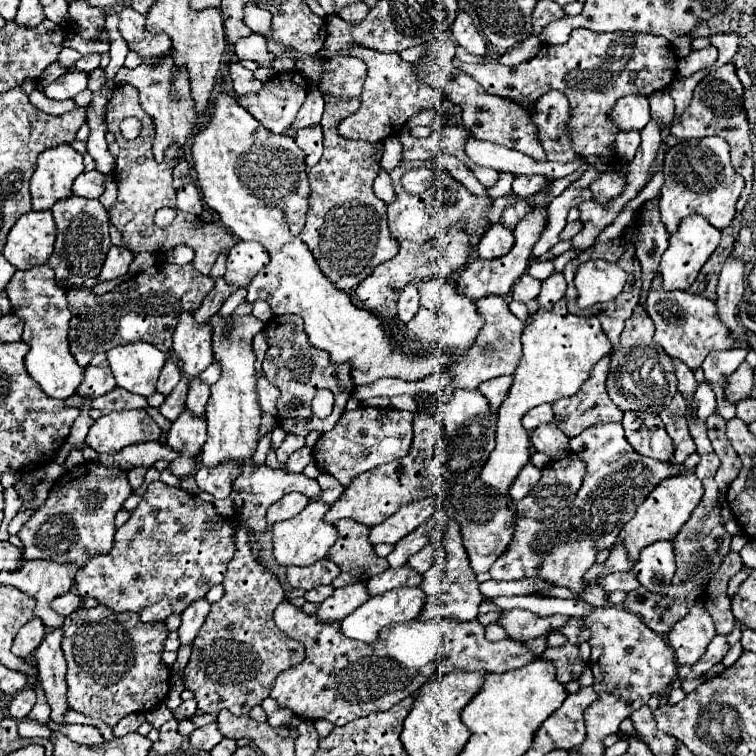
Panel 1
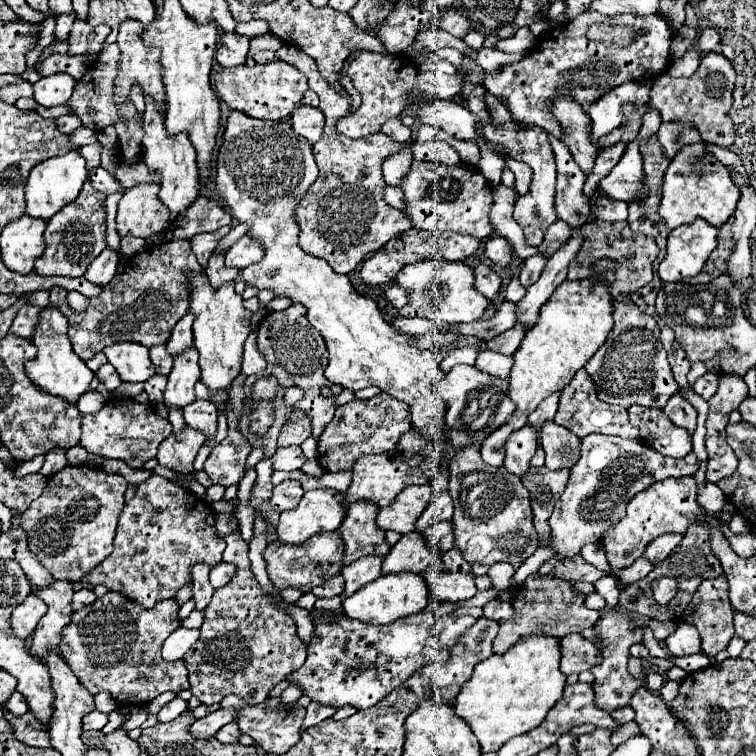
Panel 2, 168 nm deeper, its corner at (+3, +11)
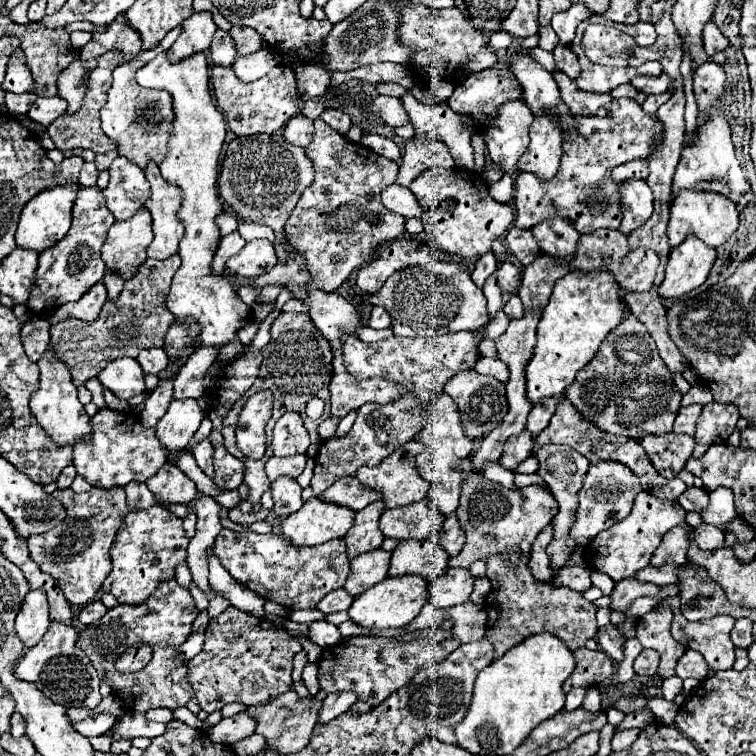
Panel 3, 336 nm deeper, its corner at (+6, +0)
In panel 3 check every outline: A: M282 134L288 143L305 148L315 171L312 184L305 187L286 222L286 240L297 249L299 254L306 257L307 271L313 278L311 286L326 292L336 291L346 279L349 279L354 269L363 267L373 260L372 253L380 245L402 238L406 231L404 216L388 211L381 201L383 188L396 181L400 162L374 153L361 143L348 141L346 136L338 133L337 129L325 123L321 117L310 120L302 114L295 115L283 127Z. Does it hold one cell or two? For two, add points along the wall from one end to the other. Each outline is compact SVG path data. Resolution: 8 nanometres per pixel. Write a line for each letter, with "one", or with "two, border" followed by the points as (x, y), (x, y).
A: two, border (313, 120), (313, 138), (304, 147)

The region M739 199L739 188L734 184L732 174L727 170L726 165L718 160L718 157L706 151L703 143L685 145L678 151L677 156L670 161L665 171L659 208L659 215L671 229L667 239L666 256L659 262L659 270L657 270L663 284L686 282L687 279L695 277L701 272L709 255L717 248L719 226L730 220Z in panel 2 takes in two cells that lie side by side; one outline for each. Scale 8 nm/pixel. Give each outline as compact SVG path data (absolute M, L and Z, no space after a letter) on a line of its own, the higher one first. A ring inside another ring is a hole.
M703 143L689 144L678 151L665 171L659 215L671 231L678 226L692 224L696 218L703 218L718 229L730 220L739 199L739 188L726 165L709 154Z
M703 218L678 226L669 233L666 256L657 272L663 284L686 282L705 267L709 255L717 248L718 229Z

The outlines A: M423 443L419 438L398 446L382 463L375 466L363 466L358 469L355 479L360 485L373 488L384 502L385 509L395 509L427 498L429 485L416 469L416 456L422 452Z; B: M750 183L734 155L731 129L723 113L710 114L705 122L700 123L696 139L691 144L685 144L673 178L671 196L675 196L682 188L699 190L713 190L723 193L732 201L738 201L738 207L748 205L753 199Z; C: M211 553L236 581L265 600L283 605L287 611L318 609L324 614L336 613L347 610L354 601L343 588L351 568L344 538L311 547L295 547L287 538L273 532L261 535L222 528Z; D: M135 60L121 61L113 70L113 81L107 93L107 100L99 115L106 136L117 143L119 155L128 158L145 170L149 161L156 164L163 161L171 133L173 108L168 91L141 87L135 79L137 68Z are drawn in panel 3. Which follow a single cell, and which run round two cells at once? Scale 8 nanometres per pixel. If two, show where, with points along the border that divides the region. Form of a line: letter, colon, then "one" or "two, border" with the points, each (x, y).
A: one
B: one
C: two, border (342, 588), (330, 590), (315, 605), (315, 608)
D: one

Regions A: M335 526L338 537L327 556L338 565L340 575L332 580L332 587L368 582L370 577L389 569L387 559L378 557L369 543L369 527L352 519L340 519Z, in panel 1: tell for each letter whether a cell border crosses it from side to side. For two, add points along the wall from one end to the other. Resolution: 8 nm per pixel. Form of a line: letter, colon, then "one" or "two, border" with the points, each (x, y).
A: one

